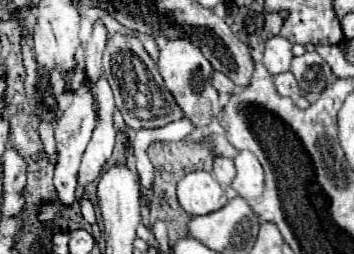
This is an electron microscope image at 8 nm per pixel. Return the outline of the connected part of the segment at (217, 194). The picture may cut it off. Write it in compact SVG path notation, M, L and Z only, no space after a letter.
M194 171L178 181L178 201L188 215L206 215L228 203L222 185L206 171Z

